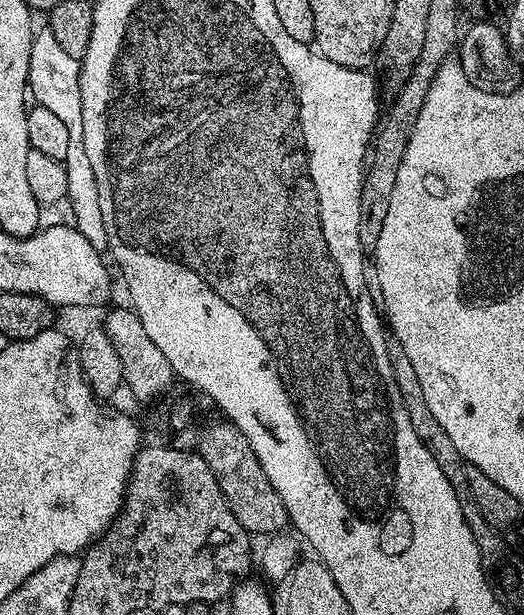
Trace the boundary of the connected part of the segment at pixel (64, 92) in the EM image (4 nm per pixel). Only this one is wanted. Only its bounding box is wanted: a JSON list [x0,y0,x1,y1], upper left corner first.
[29,28,84,154]

